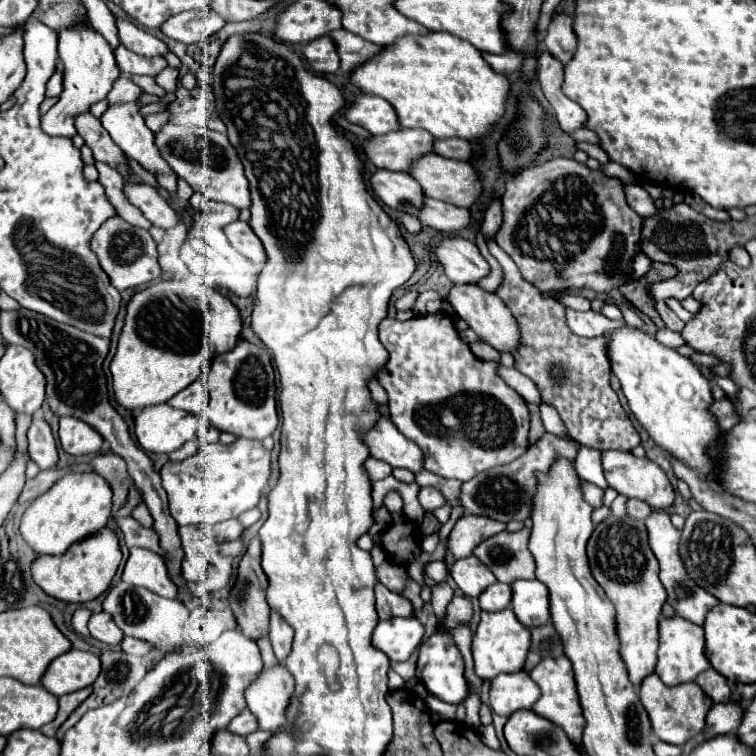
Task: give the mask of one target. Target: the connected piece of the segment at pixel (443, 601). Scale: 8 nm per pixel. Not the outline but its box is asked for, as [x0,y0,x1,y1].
[432,583,454,617]

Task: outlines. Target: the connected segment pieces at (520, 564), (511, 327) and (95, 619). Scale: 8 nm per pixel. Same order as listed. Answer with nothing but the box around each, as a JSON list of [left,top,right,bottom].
[[474,529,534,583],[448,285,520,353],[88,611,124,645]]

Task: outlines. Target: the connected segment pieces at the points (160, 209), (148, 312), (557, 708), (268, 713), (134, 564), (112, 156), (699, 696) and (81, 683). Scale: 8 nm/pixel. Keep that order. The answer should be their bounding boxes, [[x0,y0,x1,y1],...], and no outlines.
[[124,183,180,229],[110,281,242,411],[530,655,584,747],[246,665,294,731],[122,547,178,599],[74,113,128,169],[640,673,712,745],[42,649,100,697]]

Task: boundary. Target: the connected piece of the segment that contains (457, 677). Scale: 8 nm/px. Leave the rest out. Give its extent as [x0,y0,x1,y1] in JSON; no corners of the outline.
[416,631,468,703]

